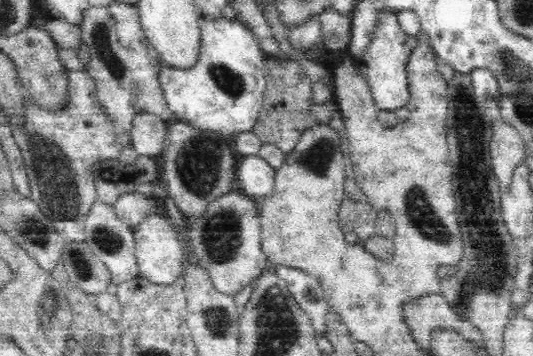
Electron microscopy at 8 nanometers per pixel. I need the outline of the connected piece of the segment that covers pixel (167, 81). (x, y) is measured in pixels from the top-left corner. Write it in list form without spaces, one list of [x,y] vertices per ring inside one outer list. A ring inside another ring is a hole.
[[[200,19],[202,25],[202,62],[194,71],[176,71],[163,65],[162,85],[166,89],[166,99],[175,117],[199,128],[207,128],[229,136],[234,132],[249,131],[258,119],[262,107],[263,92],[266,89],[266,73],[264,72],[264,51],[262,51],[253,36],[245,28],[243,22],[226,19]]]

